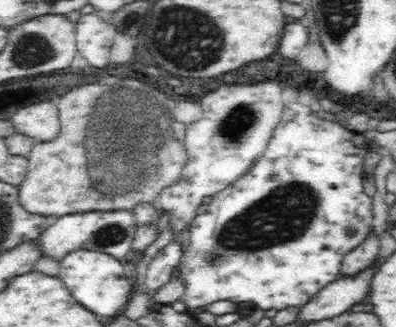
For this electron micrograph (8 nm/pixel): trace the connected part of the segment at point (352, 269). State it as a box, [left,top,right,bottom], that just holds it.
[339,232,379,279]

